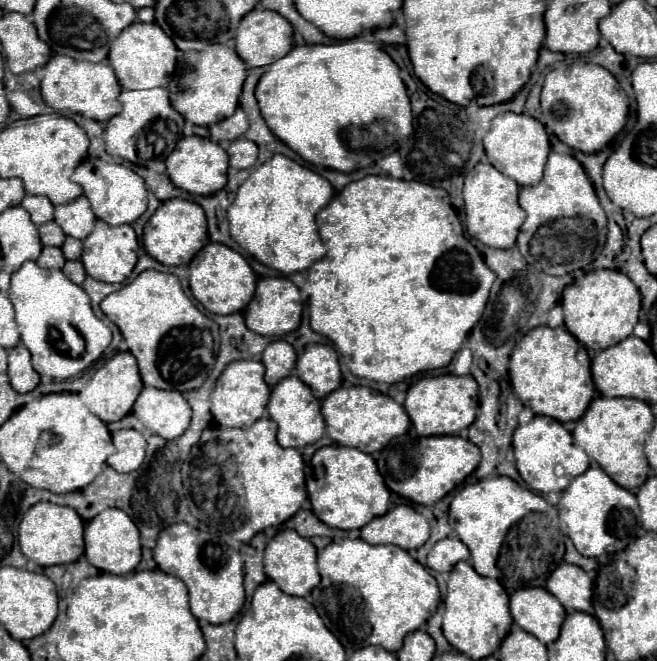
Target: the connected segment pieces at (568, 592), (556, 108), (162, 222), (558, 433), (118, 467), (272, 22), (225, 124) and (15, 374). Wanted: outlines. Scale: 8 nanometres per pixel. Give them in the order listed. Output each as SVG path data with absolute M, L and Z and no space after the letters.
M570 562L560 564L548 578L548 592L554 594L566 610L588 610L590 588L592 582L588 574Z
M584 64L566 70L550 70L544 78L540 100L546 126L574 150L598 152L626 126L626 94L616 78L602 66Z
M170 198L170 200L164 200L158 206L158 210L152 214L152 218L146 222L142 242L154 260L168 266L180 266L188 262L196 250L202 248L202 244L206 242L206 236L208 232L206 232L204 208L184 198Z
M534 416L528 424L520 424L512 436L512 448L522 478L532 490L546 494L564 490L574 476L582 474L590 466L588 454L572 444L572 434L558 420L552 420L548 416Z
M118 430L112 434L112 444L116 448L114 456L108 456L108 466L116 472L132 472L136 470L146 452L146 440L138 430Z
M254 8L236 30L238 56L248 66L268 66L290 52L292 24L276 10Z
M240 106L240 108L236 108L236 112L232 116L220 120L220 124L212 124L210 134L214 140L236 140L236 138L244 136L248 128L250 128L248 114Z
M24 344L8 350L8 376L16 392L30 392L40 384L40 374L32 368L32 354Z

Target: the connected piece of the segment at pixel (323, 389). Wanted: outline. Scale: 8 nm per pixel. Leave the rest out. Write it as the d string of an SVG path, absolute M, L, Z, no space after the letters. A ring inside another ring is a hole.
M326 344L308 346L296 360L296 374L320 396L336 390L342 382L336 350Z

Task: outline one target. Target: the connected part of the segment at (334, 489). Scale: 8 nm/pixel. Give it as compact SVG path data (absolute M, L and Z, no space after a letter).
M324 446L314 452L306 474L306 492L316 518L340 530L362 528L374 516L382 516L390 504L390 490L376 472L374 458L346 446Z

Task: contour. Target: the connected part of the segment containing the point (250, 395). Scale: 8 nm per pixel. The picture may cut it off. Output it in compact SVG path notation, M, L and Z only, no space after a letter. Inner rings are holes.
M236 360L226 366L212 390L212 416L220 426L242 428L264 416L270 400L270 386L264 382L264 364L258 360Z

